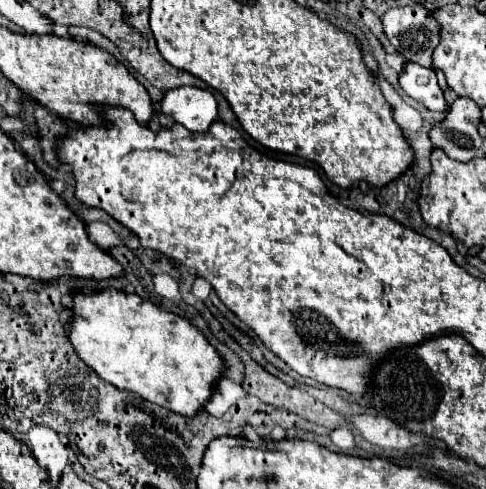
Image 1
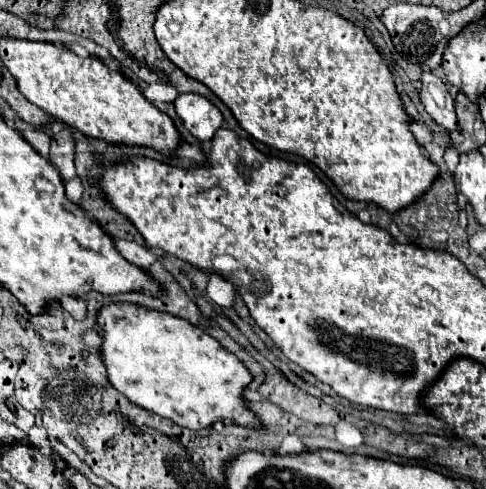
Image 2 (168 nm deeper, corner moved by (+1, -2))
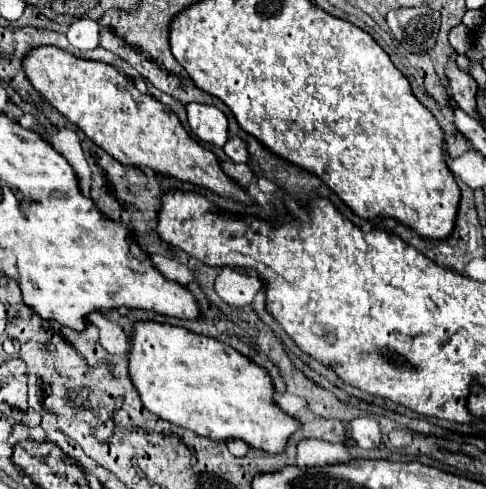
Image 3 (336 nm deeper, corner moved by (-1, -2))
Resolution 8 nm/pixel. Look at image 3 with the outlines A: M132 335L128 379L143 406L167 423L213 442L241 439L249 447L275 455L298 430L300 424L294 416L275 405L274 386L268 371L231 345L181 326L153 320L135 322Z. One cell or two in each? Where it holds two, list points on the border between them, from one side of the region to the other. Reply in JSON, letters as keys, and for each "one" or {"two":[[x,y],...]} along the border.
{"A":"one"}

